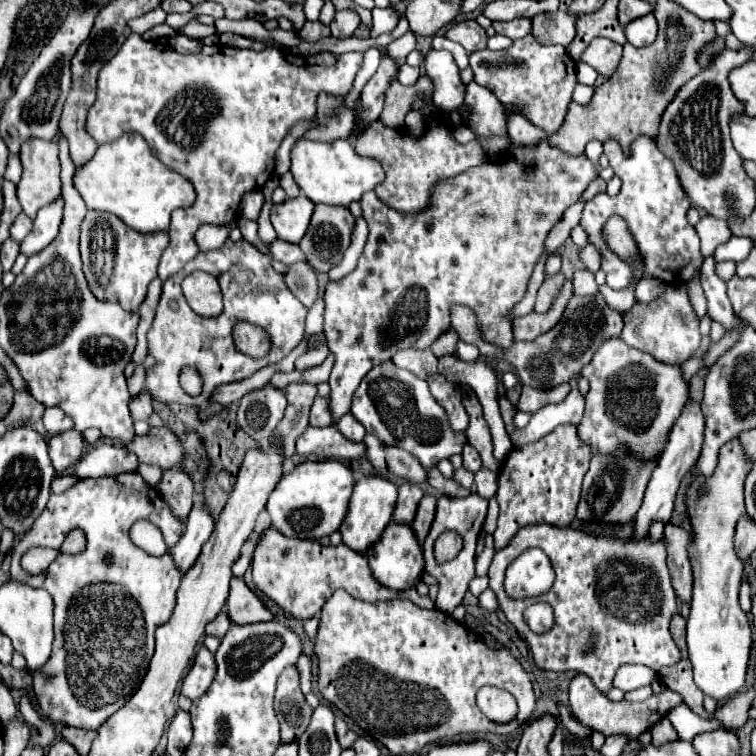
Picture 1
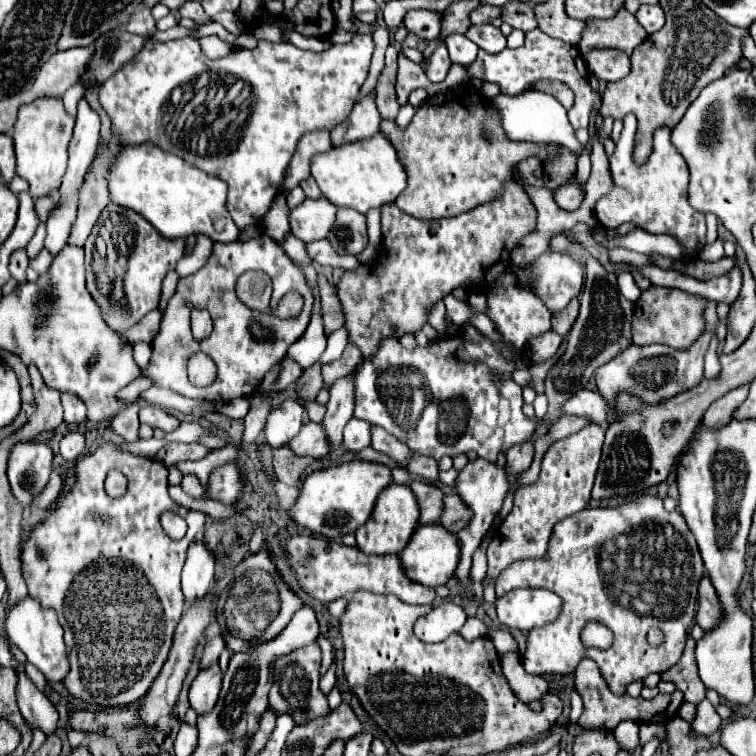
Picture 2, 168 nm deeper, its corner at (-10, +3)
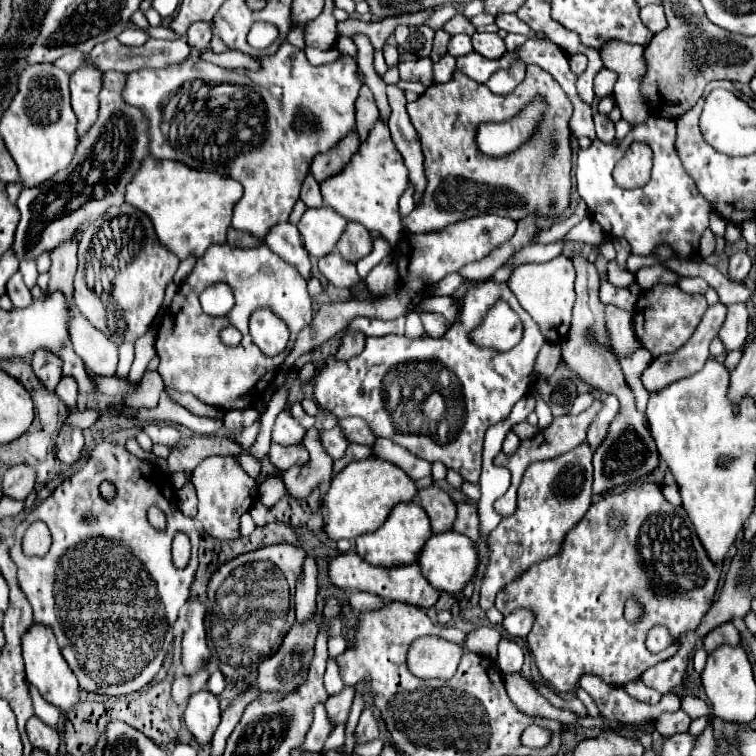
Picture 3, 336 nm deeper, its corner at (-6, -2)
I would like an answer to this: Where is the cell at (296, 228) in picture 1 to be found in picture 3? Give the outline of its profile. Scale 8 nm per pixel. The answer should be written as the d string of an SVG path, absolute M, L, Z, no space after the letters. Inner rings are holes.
M321 205L319 209L307 209L297 227L307 253L321 259L335 249L335 243L347 227L347 219L339 217L331 207Z

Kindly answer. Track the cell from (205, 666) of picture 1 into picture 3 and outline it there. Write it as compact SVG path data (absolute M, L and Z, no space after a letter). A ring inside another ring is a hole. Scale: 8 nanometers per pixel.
M199 691L191 695L183 713L183 721L199 745L209 745L221 721L219 699L209 691Z

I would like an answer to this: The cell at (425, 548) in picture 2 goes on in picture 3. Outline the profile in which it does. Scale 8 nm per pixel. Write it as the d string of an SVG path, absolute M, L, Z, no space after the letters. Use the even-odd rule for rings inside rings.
M447 531L441 535L431 535L431 539L425 543L423 551L419 553L419 565L423 575L429 579L429 583L447 593L461 593L465 585L475 577L479 567L479 553L473 545L473 541L457 531Z

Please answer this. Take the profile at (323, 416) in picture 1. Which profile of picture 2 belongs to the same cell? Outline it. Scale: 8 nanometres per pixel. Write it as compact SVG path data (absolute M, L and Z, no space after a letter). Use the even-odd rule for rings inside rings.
M311 402L311 404L307 404L307 418L309 420L313 420L313 422L321 422L323 420L323 416L325 416L325 406L321 406L319 402Z

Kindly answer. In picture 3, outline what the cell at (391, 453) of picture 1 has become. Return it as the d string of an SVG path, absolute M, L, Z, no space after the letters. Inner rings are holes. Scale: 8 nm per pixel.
M359 417L339 419L337 425L339 425L339 429L343 431L343 435L349 443L361 443L361 445L375 443L375 435L367 427L367 423L363 423L363 419L359 419Z

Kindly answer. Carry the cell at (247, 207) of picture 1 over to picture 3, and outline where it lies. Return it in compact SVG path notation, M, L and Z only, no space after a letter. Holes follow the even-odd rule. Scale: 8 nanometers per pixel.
M279 223L265 237L265 245L271 251L275 251L279 257L283 257L287 263L297 267L297 271L305 277L305 281L311 279L311 261L309 261L309 255L301 243L299 229L295 225Z

